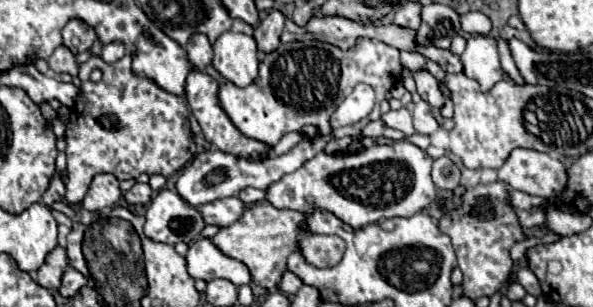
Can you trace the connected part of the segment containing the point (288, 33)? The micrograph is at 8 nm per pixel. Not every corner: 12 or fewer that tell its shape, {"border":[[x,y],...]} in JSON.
{"border":[[339,16],[285,20],[281,42],[321,40],[347,50],[367,26]]}

